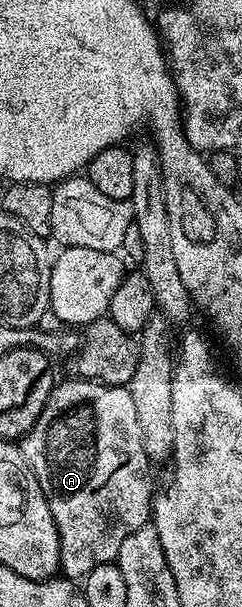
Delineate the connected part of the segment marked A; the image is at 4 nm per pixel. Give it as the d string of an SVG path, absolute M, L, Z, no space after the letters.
M71 379L64 380L61 384L59 381L53 387L38 422L34 422L32 429L19 441L18 447L24 453L24 461L30 466L34 478L38 478L38 486L50 506L50 514L56 523L60 539L60 572L67 579L80 582L83 581L86 574L90 574L90 570L94 570L94 566L113 563L118 558L118 550L122 550L122 542L126 542L126 537L134 534L134 530L138 530L142 525L149 523L152 515L154 487L152 488L152 480L148 477L150 461L142 446L142 429L138 427L138 413L134 410L134 398L130 398L128 387L104 385L100 384L98 380Z

